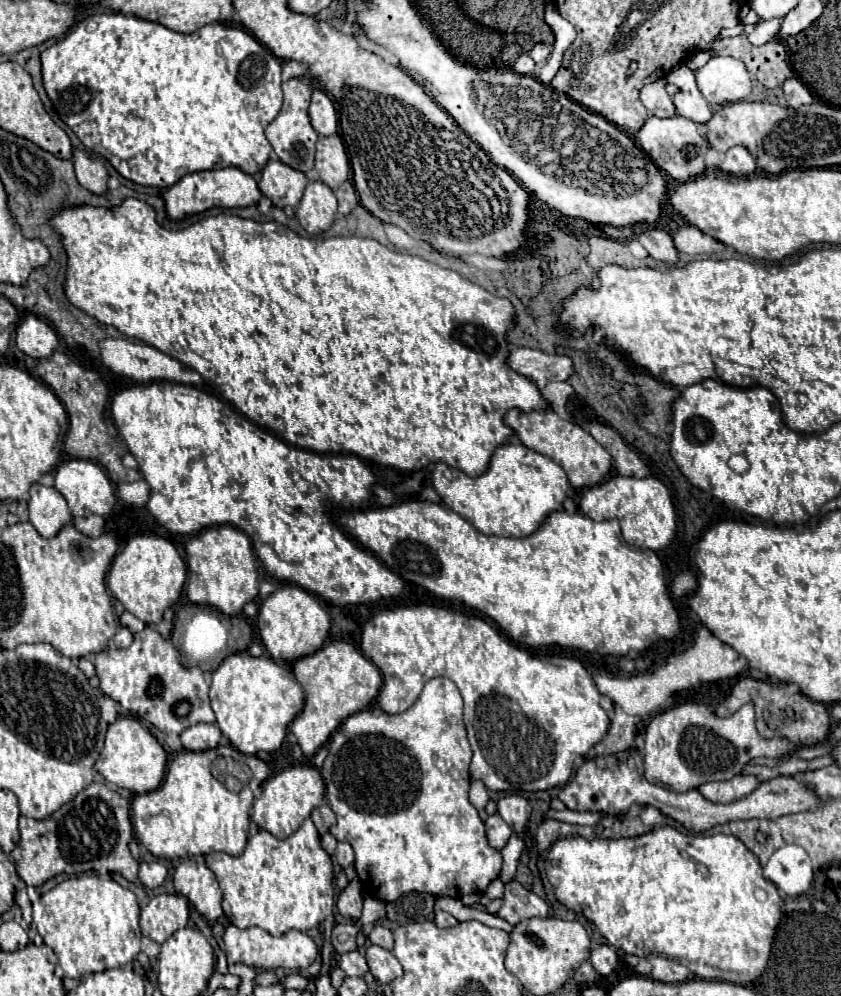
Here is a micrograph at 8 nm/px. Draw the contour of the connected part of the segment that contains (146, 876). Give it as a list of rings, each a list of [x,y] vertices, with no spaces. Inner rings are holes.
[[[142,861],[140,863],[140,871],[138,871],[138,879],[148,887],[148,889],[156,889],[164,883],[168,875],[168,869],[160,863],[160,861],[152,861],[152,863],[146,863]]]

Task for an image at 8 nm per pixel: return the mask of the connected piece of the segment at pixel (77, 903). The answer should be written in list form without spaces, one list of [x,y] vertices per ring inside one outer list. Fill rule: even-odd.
[[[100,875],[70,877],[58,883],[52,891],[44,893],[41,903],[44,911],[32,911],[33,923],[36,924],[44,943],[56,953],[59,967],[55,969],[55,974],[59,978],[78,979],[84,977],[86,973],[96,973],[112,967],[126,967],[138,957],[140,941],[142,941],[142,933],[138,925],[138,917],[140,917],[138,899],[130,889],[118,885],[114,879]]]

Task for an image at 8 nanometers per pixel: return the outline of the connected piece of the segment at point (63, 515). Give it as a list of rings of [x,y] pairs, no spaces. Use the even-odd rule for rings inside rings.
[[[34,483],[30,487],[28,511],[30,523],[42,537],[54,537],[66,523],[72,521],[70,507],[62,493],[54,487],[44,487],[40,483]]]

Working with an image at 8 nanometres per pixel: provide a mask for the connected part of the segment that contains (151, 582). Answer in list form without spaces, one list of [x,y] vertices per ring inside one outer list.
[[[138,535],[132,537],[114,557],[106,581],[108,589],[126,607],[126,611],[146,625],[154,625],[160,623],[164,611],[178,601],[186,581],[186,563],[170,541],[156,535]]]

